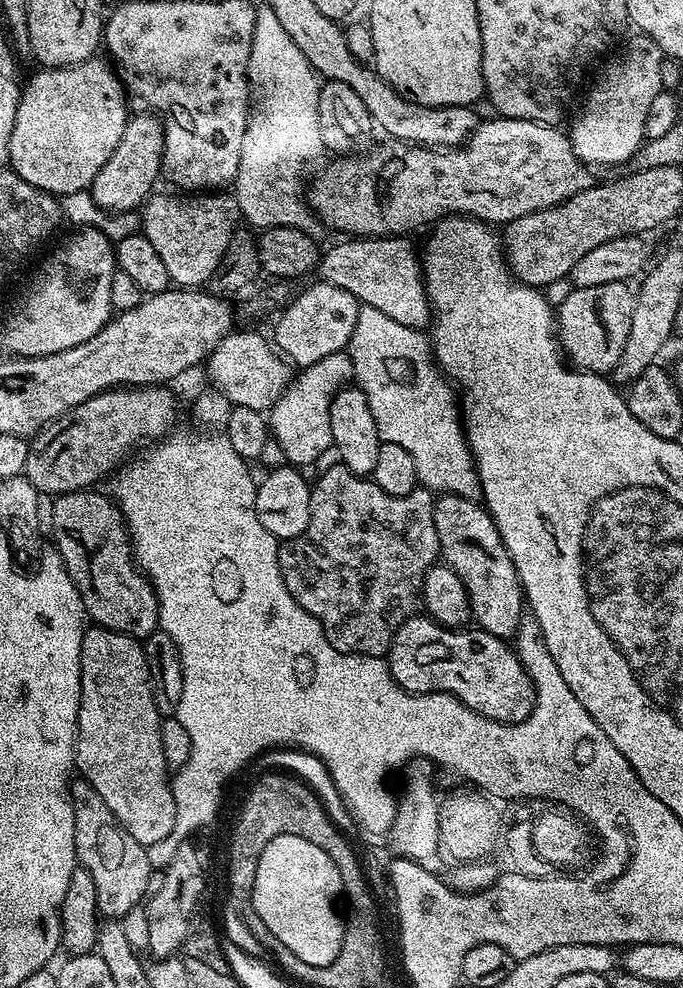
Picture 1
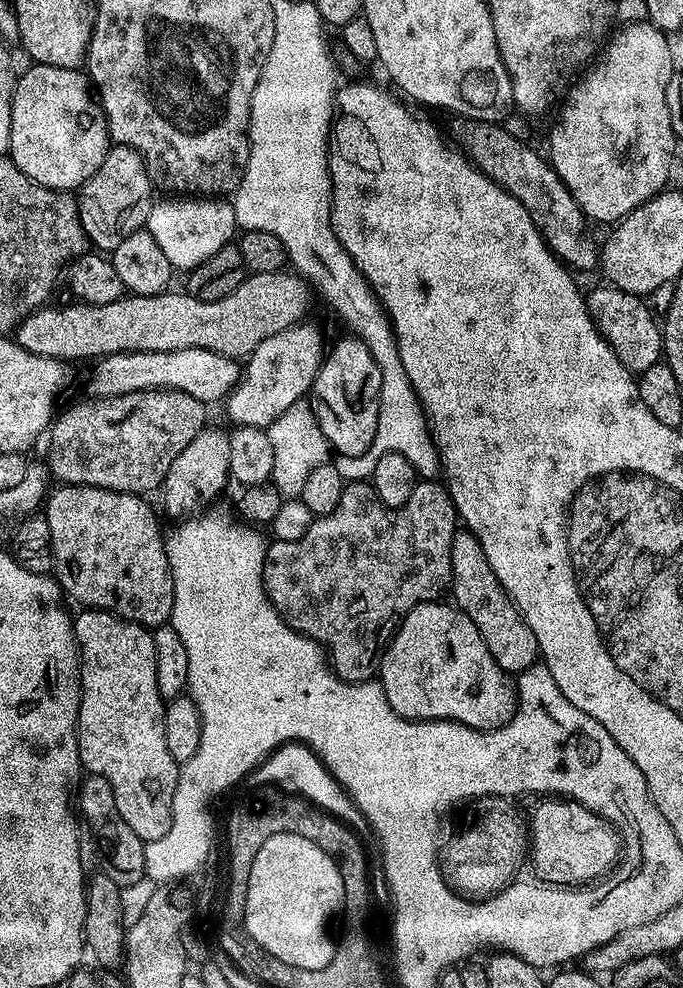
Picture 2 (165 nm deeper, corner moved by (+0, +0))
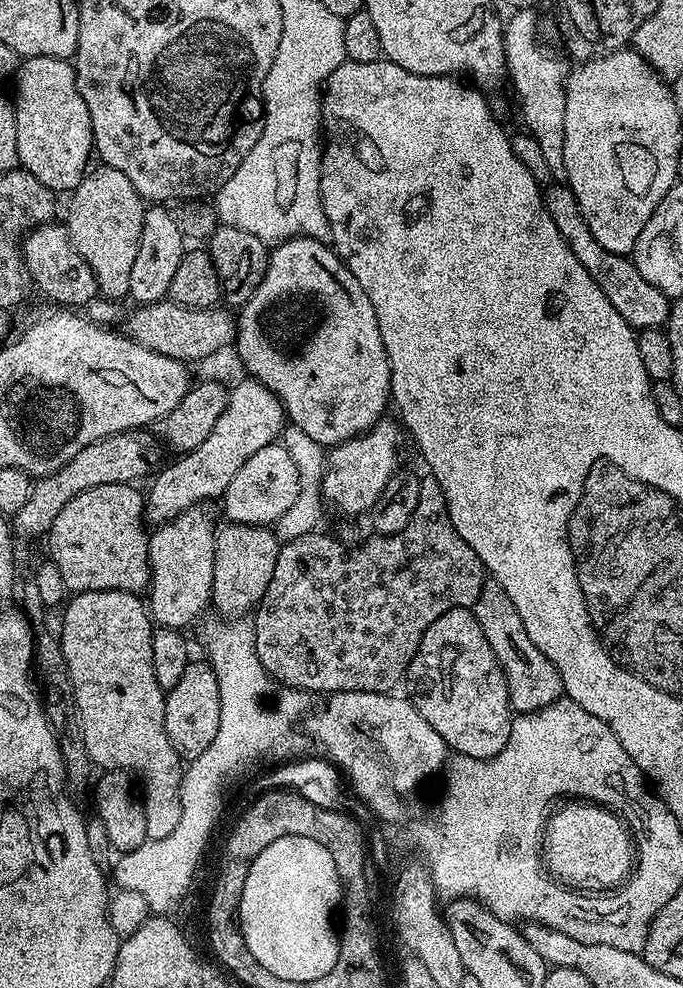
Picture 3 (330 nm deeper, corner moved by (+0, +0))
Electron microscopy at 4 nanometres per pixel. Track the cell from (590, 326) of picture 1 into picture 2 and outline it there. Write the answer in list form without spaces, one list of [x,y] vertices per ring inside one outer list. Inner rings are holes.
[[[603,286],[587,293],[588,313],[600,329],[604,339],[612,345],[618,358],[633,374],[650,370],[650,366],[661,363],[664,350],[664,334],[659,319],[652,317],[641,297],[624,292],[620,288]]]

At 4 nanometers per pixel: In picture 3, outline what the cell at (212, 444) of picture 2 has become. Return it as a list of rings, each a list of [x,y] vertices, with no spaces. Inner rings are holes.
[[[197,506],[178,514],[178,518],[169,520],[167,524],[159,525],[148,537],[148,559],[152,561],[152,582],[146,592],[146,604],[150,609],[150,615],[161,628],[187,629],[187,624],[192,624],[204,612],[204,607],[208,608],[212,598],[212,579],[214,578],[214,546],[216,545],[217,525],[212,525],[212,516],[208,512],[203,512],[203,507]]]

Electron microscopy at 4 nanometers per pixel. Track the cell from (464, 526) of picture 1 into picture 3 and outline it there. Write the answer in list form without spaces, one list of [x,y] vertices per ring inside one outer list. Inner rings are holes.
[[[491,578],[485,579],[482,594],[478,594],[478,602],[471,607],[474,618],[478,618],[478,626],[482,626],[482,634],[486,634],[486,642],[490,642],[490,650],[494,650],[494,658],[498,658],[502,674],[508,687],[508,703],[513,713],[537,712],[561,699],[564,687],[556,667],[530,642],[530,634],[526,634],[526,626],[522,626],[522,617],[514,610],[514,602]]]

